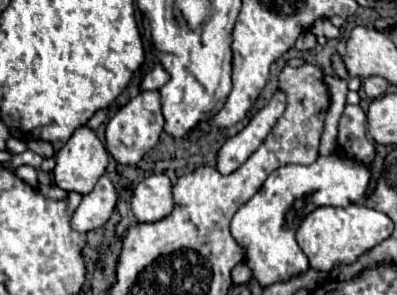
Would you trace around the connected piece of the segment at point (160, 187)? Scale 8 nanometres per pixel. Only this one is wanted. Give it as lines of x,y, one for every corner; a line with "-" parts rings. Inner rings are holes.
151,175
141,181
131,199
135,217
143,223
155,223
167,217
175,207
173,183
167,175

